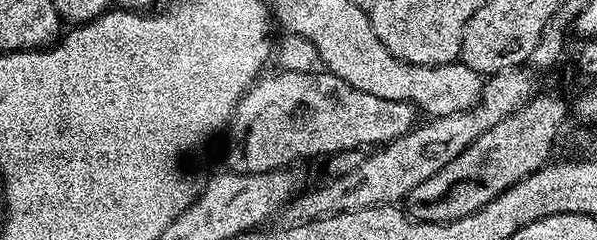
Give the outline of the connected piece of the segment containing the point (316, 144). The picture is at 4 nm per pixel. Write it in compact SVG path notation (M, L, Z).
M279 69L277 73L259 77L234 109L234 117L230 119L228 127L230 139L226 142L226 162L230 165L227 167L233 173L267 174L273 170L293 167L293 162L301 158L321 159L323 156L358 150L361 146L377 148L404 136L412 129L410 121L416 115L416 108L411 102L380 100L380 96L360 92L360 88L352 88L352 84L329 72L318 74Z

